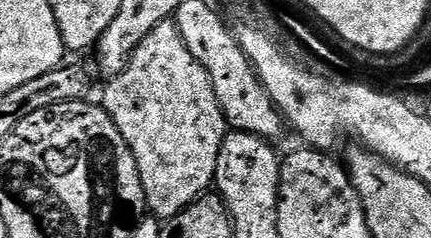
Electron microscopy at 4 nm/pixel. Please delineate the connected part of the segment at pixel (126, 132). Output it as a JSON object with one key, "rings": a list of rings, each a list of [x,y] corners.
{"rings":[[[166,20],[135,48],[124,72],[118,78],[108,79],[106,86],[109,87],[105,90],[103,105],[135,156],[148,213],[158,220],[175,217],[202,197],[217,176],[221,139],[227,123],[208,72],[191,56],[176,21]]]}

